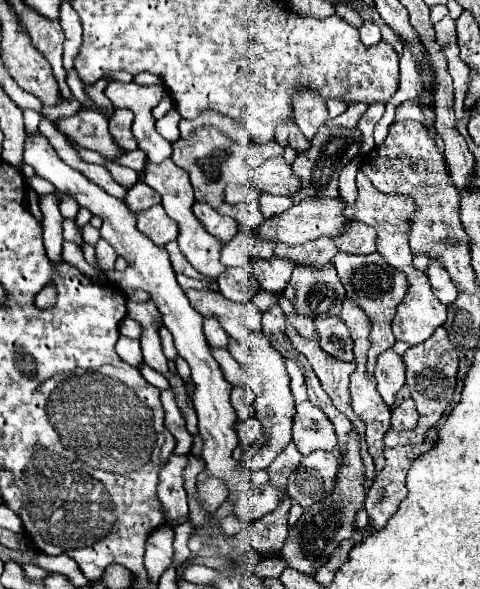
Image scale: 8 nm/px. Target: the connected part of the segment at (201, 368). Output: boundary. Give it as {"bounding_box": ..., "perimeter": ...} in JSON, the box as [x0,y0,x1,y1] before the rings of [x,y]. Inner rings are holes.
{"bounding_box":[23,134,281,522],"perimeter":[[[37,134],[33,138],[25,138],[25,142],[27,144],[25,144],[23,162],[33,166],[35,174],[49,180],[59,192],[75,198],[79,202],[79,206],[87,206],[87,210],[93,216],[99,216],[103,220],[101,236],[117,250],[119,256],[123,256],[129,262],[129,266],[124,272],[115,269],[106,272],[107,280],[113,285],[116,283],[124,291],[146,291],[157,306],[157,310],[161,312],[163,324],[169,328],[169,332],[175,338],[175,348],[177,348],[179,356],[185,358],[189,362],[189,368],[191,368],[191,376],[193,376],[193,382],[195,382],[195,404],[193,406],[195,406],[195,412],[197,413],[199,434],[203,438],[205,466],[207,466],[211,476],[219,476],[227,482],[229,498],[233,498],[237,502],[235,516],[239,516],[241,520],[255,522],[261,516],[265,516],[267,512],[275,510],[279,500],[281,500],[281,488],[273,488],[273,484],[263,484],[259,488],[253,488],[249,482],[245,482],[241,478],[239,462],[235,462],[231,458],[233,448],[239,444],[239,436],[233,430],[237,414],[233,412],[233,408],[229,404],[231,384],[223,378],[221,368],[217,368],[217,362],[211,356],[211,350],[207,346],[207,340],[205,340],[203,328],[201,328],[203,316],[195,312],[195,308],[189,304],[185,292],[179,288],[179,284],[175,280],[175,272],[173,272],[171,262],[169,262],[167,250],[161,248],[161,246],[155,246],[147,236],[143,236],[137,230],[135,216],[133,216],[133,212],[129,212],[129,208],[123,204],[123,200],[117,200],[115,196],[109,196],[107,192],[103,192],[103,188],[97,188],[97,184],[87,180],[81,172],[75,172],[71,166],[67,166],[57,156],[57,152],[53,152],[53,148],[49,148],[49,142],[45,140],[45,136]]]}

